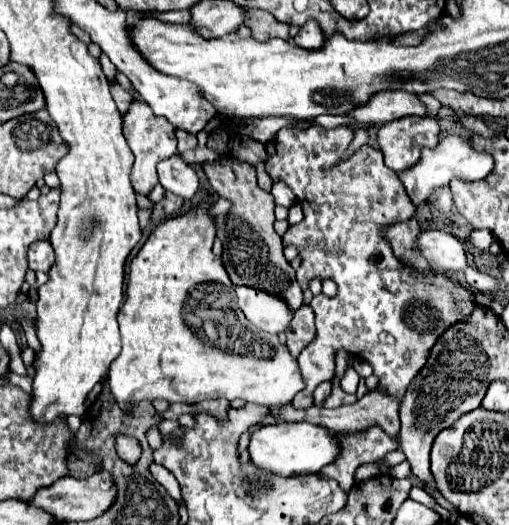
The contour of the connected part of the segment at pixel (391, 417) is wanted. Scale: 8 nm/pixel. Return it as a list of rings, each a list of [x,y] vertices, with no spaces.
[[[381,390],[367,392],[363,398],[359,398],[351,406],[339,406],[333,410],[327,410],[323,406],[309,406],[309,408],[281,406],[281,408],[275,408],[275,414],[283,422],[311,422],[311,424],[325,426],[325,428],[329,428],[333,432],[341,432],[341,434],[357,434],[359,430],[367,430],[369,426],[381,426],[389,436],[399,434],[399,400]]]

